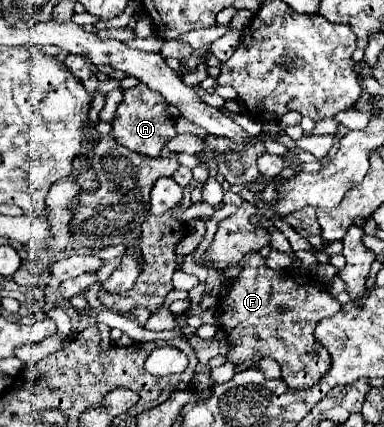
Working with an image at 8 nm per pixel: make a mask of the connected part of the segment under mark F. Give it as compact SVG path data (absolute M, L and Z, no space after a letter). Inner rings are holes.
M250 252L250 256L246 256L242 262L242 274L238 276L238 280L234 282L232 290L228 296L218 300L218 308L222 312L220 316L220 328L226 332L228 342L222 344L216 338L214 340L202 340L198 336L188 338L200 364L208 364L210 358L218 356L218 354L228 354L230 362L236 364L244 364L248 358L252 358L256 352L260 352L264 358L270 356L274 358L280 366L282 366L282 378L288 386L292 388L306 388L316 384L316 380L320 380L320 376L324 376L324 372L328 372L328 364L330 364L330 354L328 350L314 338L314 328L318 326L318 322L322 318L334 316L340 310L340 304L334 300L334 296L326 290L324 284L310 280L310 278L294 278L294 276L284 276L282 272L270 270L264 264L264 258L258 252ZM278 306L284 306L286 310L280 312Z

